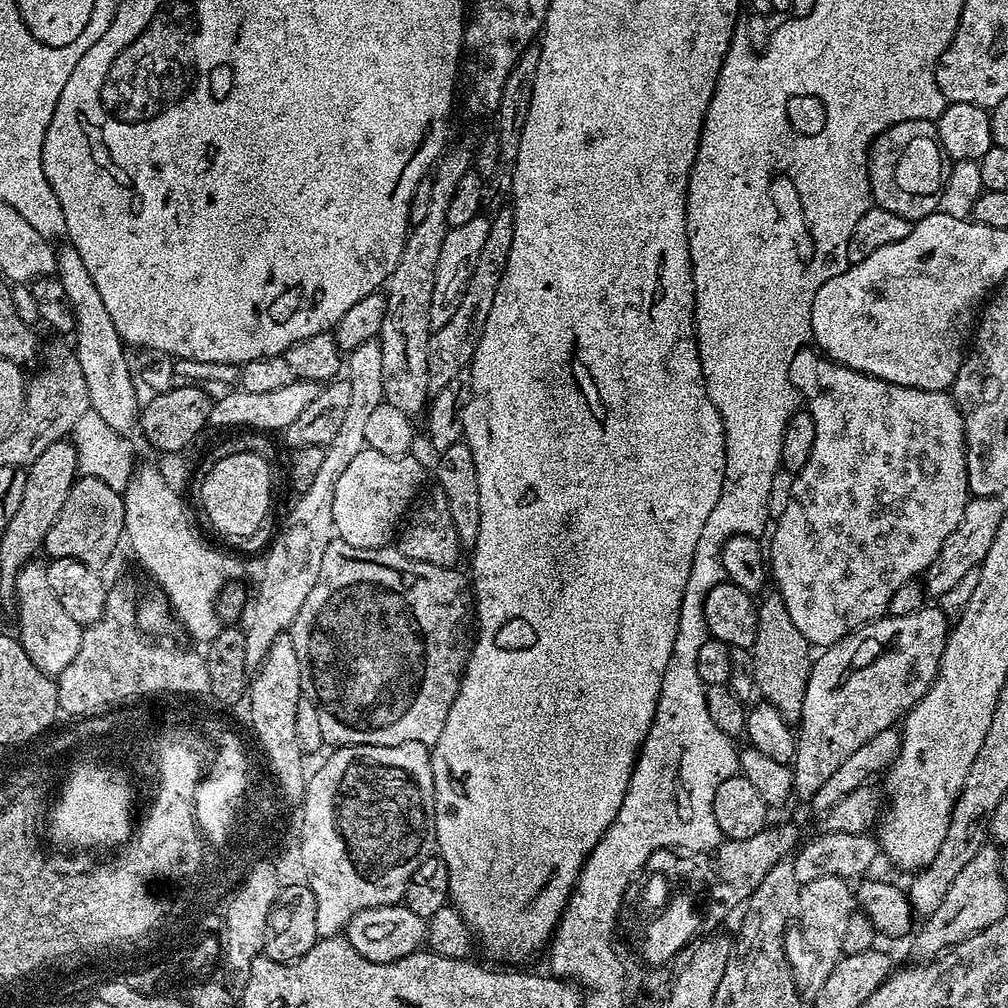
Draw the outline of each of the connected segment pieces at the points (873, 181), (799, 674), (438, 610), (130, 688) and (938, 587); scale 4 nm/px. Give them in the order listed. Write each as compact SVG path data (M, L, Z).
M911 120L890 126L873 140L868 149L868 173L875 207L890 210L890 214L898 214L913 222L939 209L946 157L935 135L933 121Z
M768 590L759 597L756 605L758 614L758 634L754 634L754 642L750 649L754 658L754 678L757 693L782 714L789 722L799 721L802 714L802 702L806 698L806 682L810 678L810 670L814 659L813 649L808 639L794 626L790 619L790 610L786 610L786 602L775 590Z
M334 538L330 546L326 546L326 554L322 554L322 570L318 570L318 582L314 582L314 590L306 594L306 602L302 602L302 610L298 610L298 618L294 618L290 635L294 642L294 650L298 654L298 662L302 670L302 692L307 699L314 702L318 710L318 722L322 726L322 738L328 746L347 746L349 744L369 744L370 746L402 746L402 742L422 742L429 746L438 742L438 737L442 735L442 726L446 726L446 714L450 714L450 706L454 706L454 698L460 689L460 680L464 677L464 667L468 664L468 653L472 651L474 643L474 593L469 577L460 573L459 567L443 568L442 566L430 566L430 562L414 562L406 558L400 549L395 546L385 546L382 548L355 548L339 538Z
M120 580L108 589L106 610L98 622L87 625L82 646L66 670L58 673L56 693L60 712L70 718L97 717L123 700L135 696L149 698L156 689L203 689L208 684L203 661L205 657L188 648L171 648L149 638L136 624L138 591L128 580Z
M979 496L971 497L963 511L963 517L954 530L954 534L946 538L942 544L942 550L938 554L935 562L929 566L922 578L925 593L929 596L942 598L946 593L954 588L966 576L975 571L986 553L990 550L990 545L997 536L998 526L1001 519L1006 514L1003 508L1003 501L997 497Z

